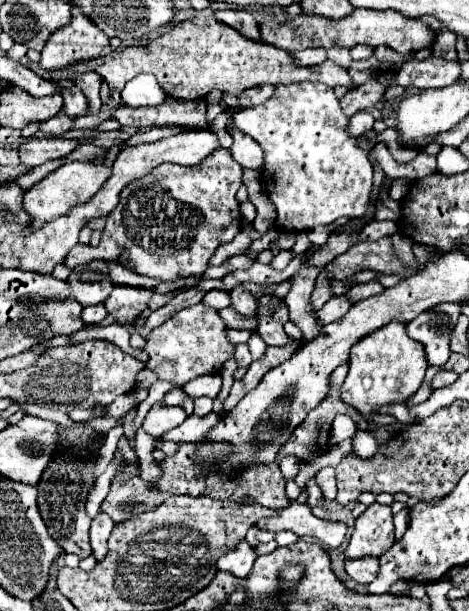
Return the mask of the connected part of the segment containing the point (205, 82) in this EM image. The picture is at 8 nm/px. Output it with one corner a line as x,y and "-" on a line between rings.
195,17
187,21
173,23
171,29
157,37
147,47
125,47
117,55
105,57
97,65
97,73
101,79
115,91
121,91
125,83
141,73
155,75
159,87
175,99
203,99
209,91
219,89
223,93
241,95
243,91
257,87
257,85
289,85
289,83
325,83
329,87
345,85
355,87
347,69
335,65
333,61
325,61
323,65
303,67
293,61
293,57
267,45
263,41
247,39
245,35
237,33
229,25
213,19
213,17

